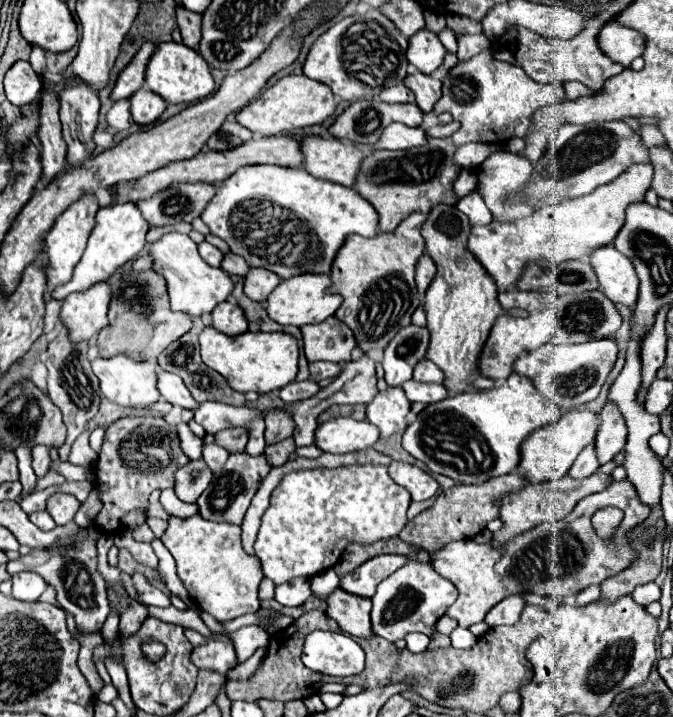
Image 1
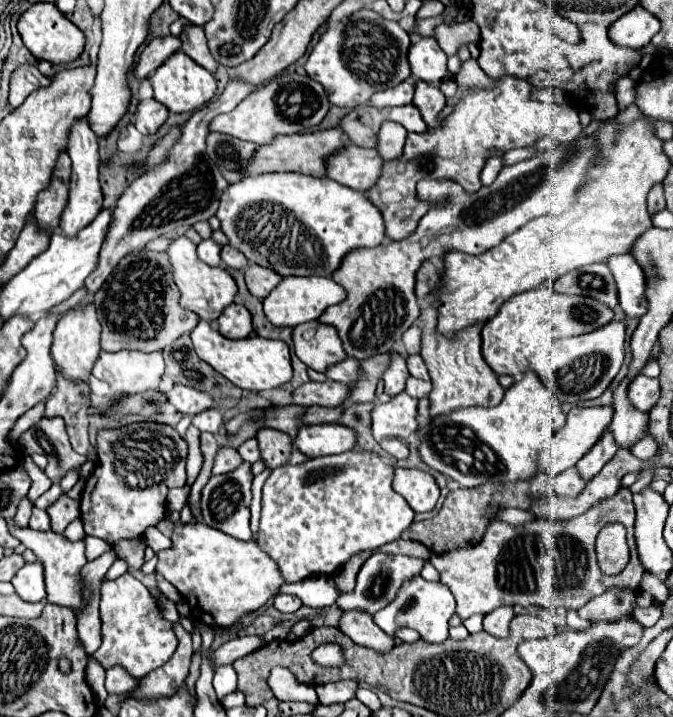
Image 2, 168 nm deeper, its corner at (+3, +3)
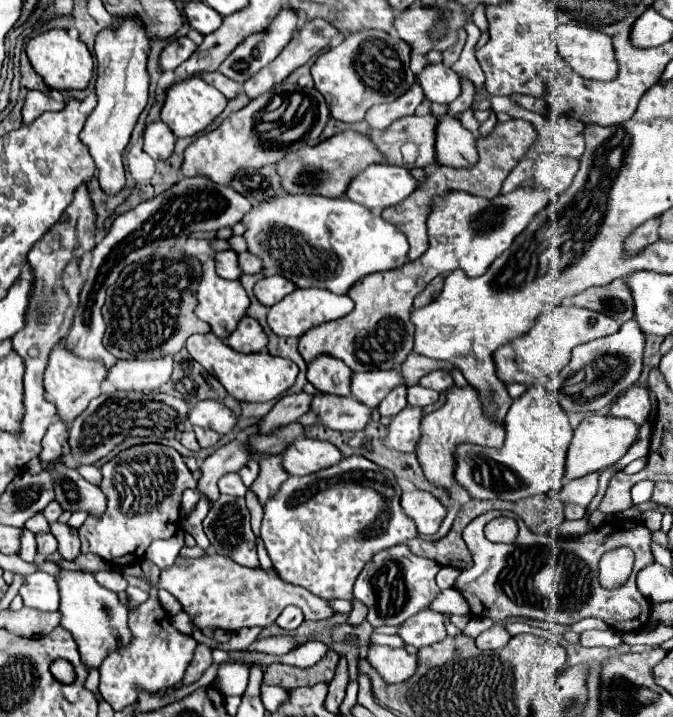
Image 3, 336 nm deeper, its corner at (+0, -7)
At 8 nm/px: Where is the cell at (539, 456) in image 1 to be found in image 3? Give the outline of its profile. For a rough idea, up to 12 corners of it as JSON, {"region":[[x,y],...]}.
{"region":[[586,417],[568,449],[566,481],[614,465],[638,439],[628,419]]}

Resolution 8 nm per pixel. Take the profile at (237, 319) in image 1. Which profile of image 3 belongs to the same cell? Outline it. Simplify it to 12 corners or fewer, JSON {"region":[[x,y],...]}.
{"region":[[244,317],[226,343],[240,353],[266,349],[268,337],[256,319]]}

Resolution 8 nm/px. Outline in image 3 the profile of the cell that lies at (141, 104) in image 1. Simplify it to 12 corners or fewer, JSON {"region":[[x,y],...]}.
{"region":[[152,121],[144,131],[144,151],[168,159],[176,137],[164,123]]}

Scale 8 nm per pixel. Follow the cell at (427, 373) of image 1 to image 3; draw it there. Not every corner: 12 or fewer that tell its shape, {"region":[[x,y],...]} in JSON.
{"region":[[432,371],[418,383],[440,393],[454,385],[448,371]]}

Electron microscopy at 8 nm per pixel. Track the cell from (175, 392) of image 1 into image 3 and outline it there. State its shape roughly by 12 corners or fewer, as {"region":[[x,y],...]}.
{"region":[[196,403],[190,423],[226,435],[238,417],[222,403]]}

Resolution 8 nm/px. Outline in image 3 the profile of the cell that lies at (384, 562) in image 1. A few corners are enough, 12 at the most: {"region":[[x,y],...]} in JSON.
{"region":[[406,545],[356,581],[368,623],[402,625],[440,595],[442,567]]}

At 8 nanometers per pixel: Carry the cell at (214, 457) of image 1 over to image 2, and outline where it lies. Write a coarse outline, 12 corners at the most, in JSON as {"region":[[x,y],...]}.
{"region":[[221,445],[213,475],[229,473],[241,463],[237,449]]}

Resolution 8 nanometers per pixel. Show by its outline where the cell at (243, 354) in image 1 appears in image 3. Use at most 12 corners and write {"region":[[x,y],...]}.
{"region":[[190,335],[186,349],[238,401],[288,391],[298,367]]}

